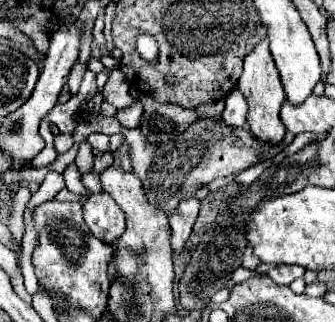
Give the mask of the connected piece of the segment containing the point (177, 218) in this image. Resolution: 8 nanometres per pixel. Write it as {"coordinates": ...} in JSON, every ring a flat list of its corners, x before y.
{"coordinates":[[190,197,190,199,182,199,180,205,176,207,176,213,170,215,174,255,182,253,184,243,188,241,188,237,192,233,192,225,194,225,194,221,198,217,198,211,200,211,200,201]]}

